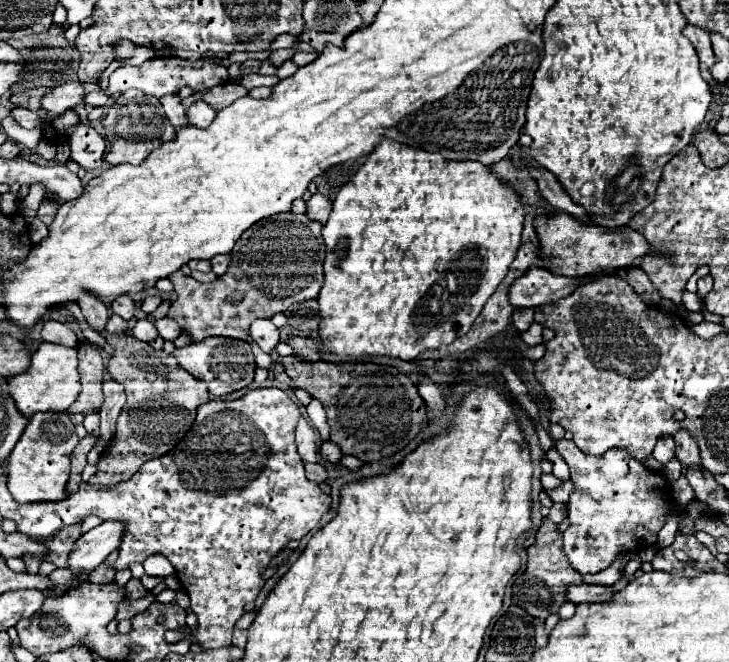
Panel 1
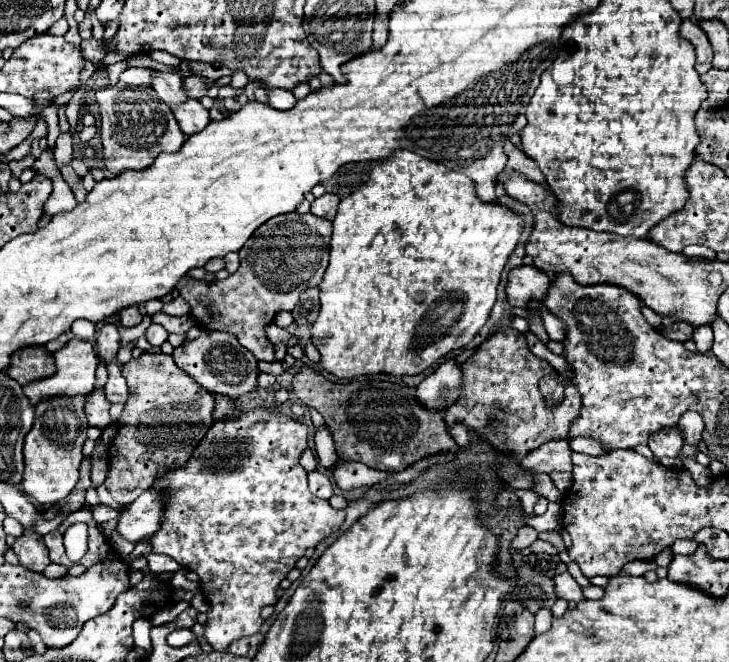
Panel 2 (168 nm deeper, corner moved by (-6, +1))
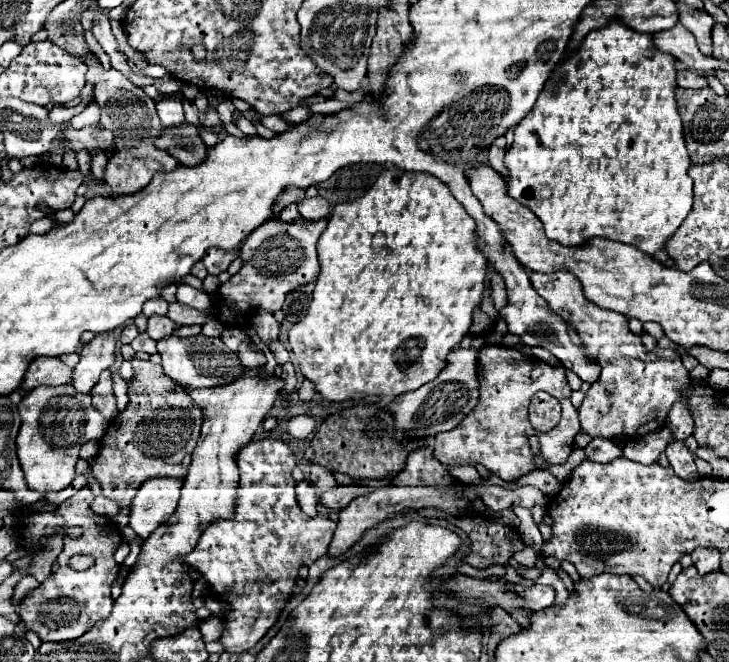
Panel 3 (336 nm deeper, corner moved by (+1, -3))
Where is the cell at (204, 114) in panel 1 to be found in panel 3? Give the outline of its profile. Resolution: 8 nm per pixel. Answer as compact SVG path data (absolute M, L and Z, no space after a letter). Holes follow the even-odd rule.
M164 97L160 101L156 101L156 109L158 109L158 117L162 121L164 127L172 127L172 125L182 125L184 119L184 109L182 103L178 99L170 99Z

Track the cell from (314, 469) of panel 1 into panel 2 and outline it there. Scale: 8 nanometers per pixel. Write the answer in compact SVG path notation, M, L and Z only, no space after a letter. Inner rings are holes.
M311 471L309 473L309 491L319 499L329 499L333 495L333 483L327 473Z

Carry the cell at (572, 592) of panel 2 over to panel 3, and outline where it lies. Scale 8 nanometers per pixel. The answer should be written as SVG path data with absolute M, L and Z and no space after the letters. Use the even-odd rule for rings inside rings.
M510 585L510 589L514 589L516 593L520 593L526 599L524 609L542 611L542 609L546 609L546 607L550 607L554 603L554 589L546 587L546 585L532 585L532 587Z

